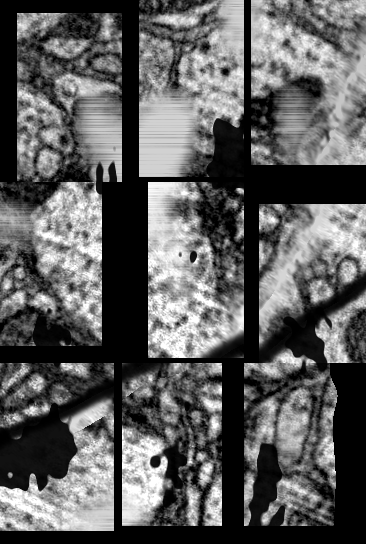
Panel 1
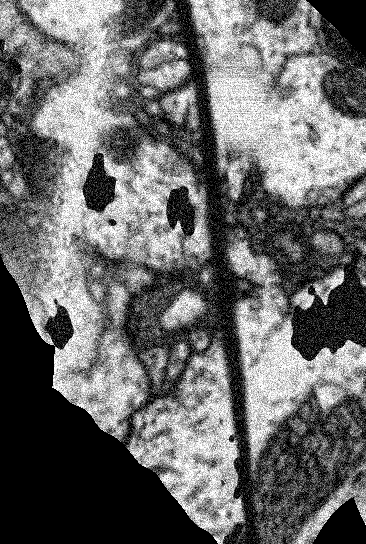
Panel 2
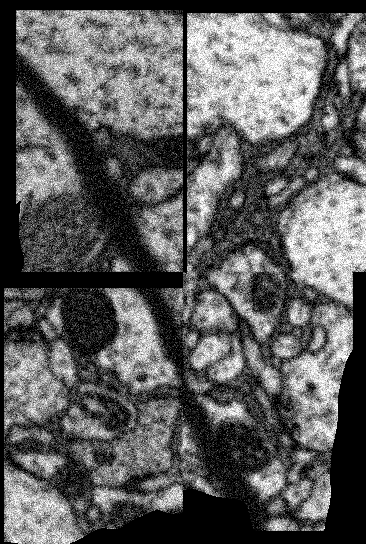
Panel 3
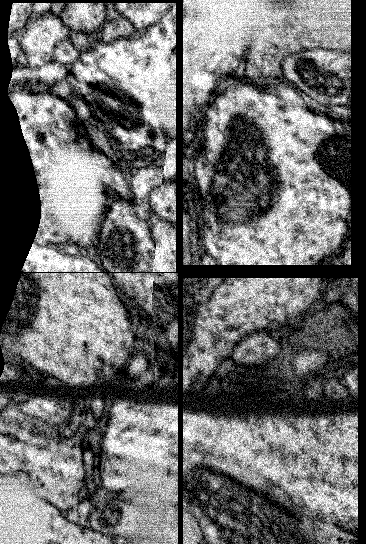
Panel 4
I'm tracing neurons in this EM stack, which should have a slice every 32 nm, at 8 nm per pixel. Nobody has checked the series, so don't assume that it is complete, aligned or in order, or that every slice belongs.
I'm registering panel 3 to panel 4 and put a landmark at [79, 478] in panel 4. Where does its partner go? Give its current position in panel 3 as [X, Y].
[353, 49]

